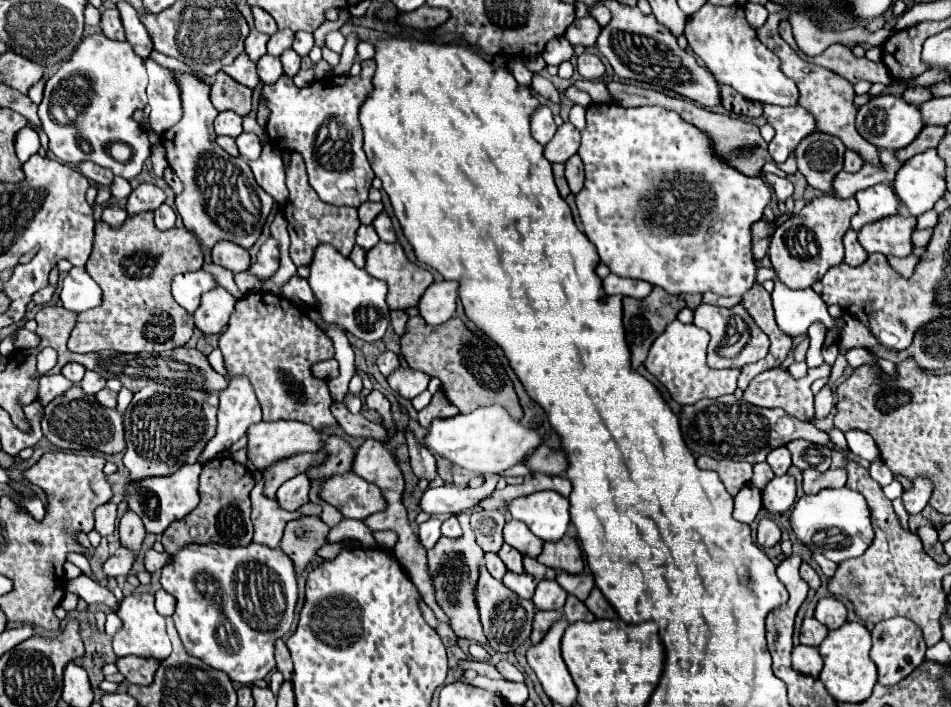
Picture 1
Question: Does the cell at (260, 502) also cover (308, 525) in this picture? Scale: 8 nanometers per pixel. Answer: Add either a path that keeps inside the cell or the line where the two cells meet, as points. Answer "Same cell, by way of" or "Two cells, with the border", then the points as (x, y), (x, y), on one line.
Two cells, with the border (279, 547), (284, 533), (285, 525), (290, 520), (296, 519), (297, 517), (303, 515), (320, 515)

